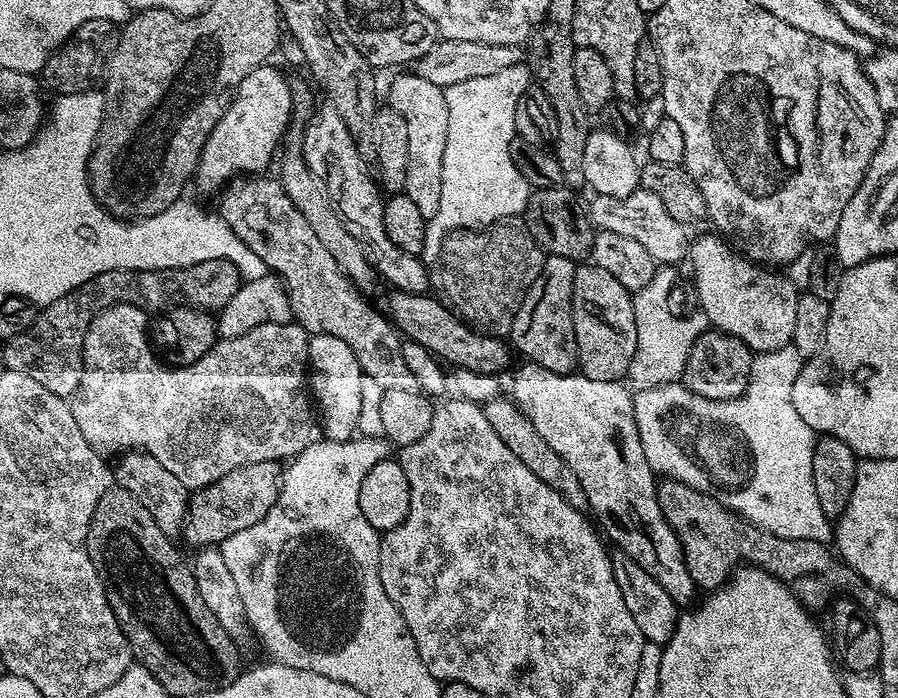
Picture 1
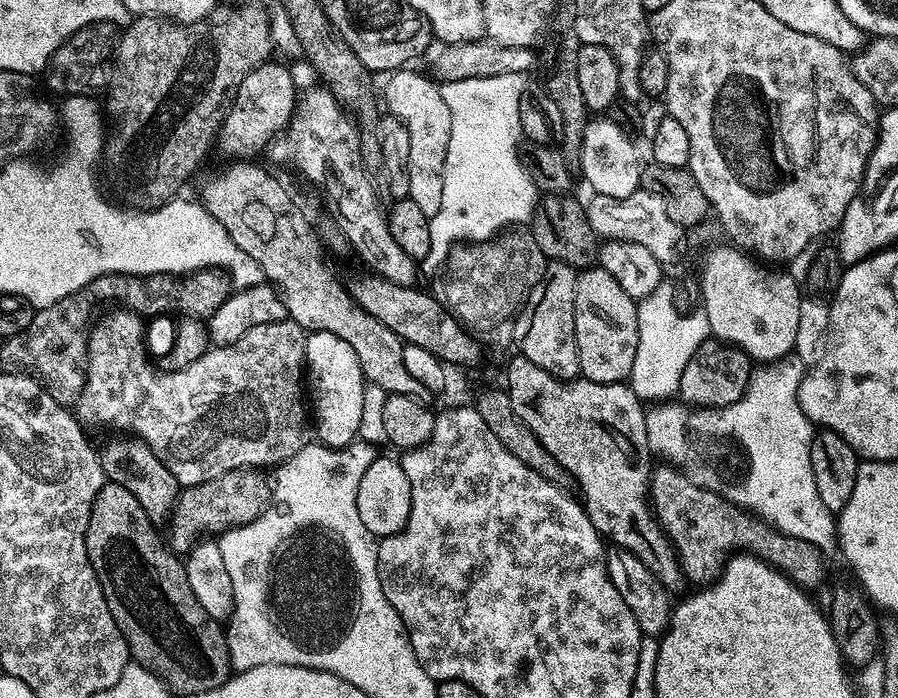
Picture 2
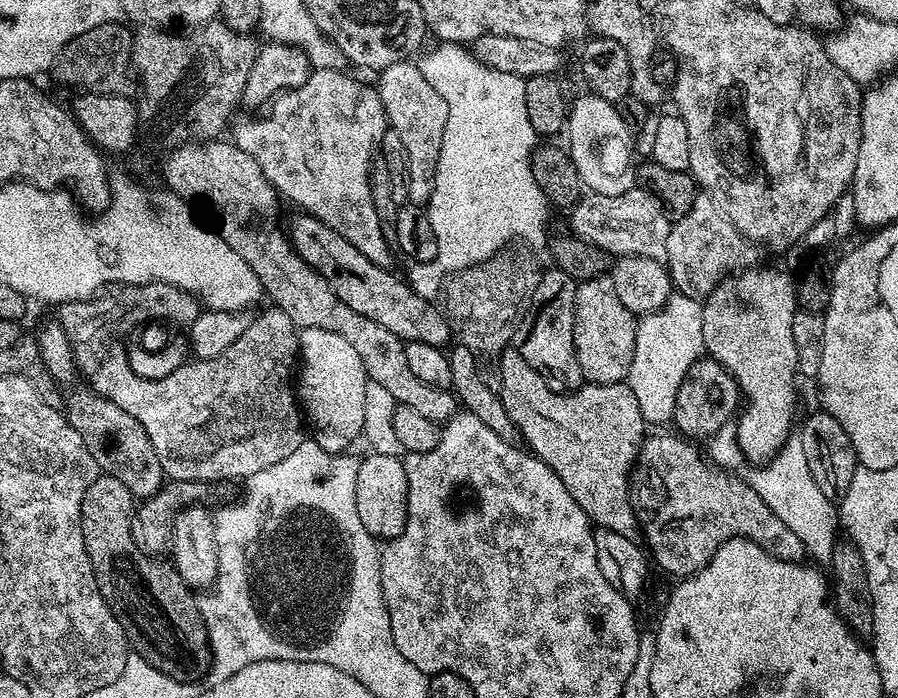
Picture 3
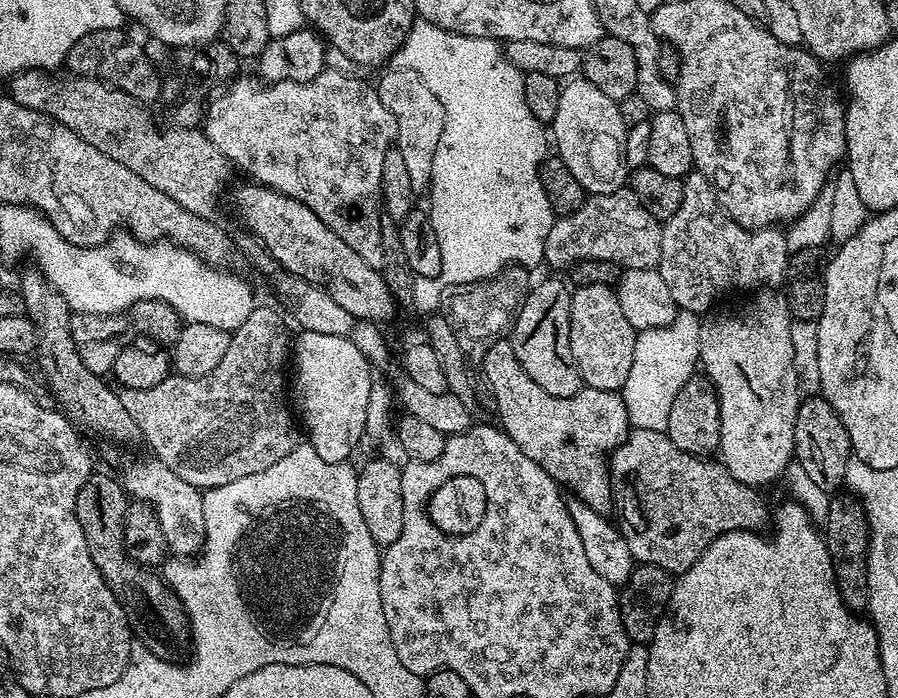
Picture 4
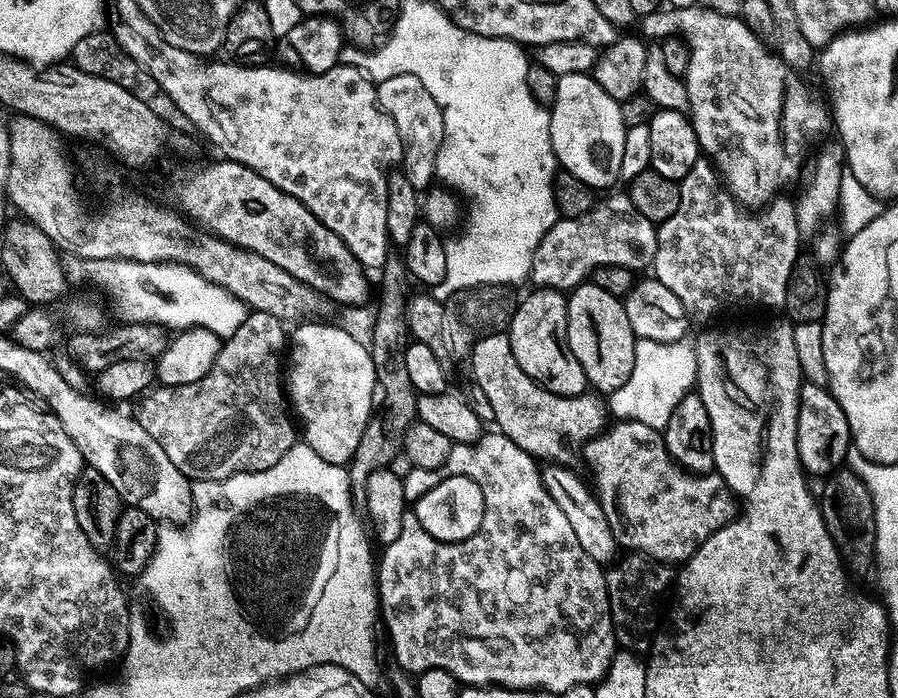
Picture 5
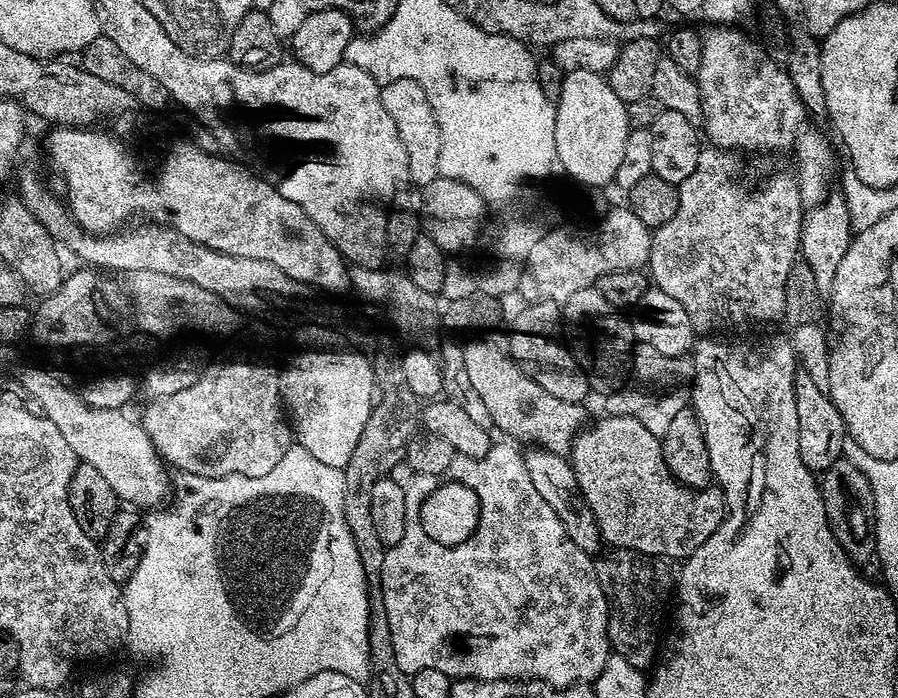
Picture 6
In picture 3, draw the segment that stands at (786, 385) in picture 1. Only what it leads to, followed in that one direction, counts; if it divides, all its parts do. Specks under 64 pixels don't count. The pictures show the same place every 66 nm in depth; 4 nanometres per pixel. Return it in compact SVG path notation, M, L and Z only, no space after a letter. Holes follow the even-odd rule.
M789 435L787 442L779 448L763 466L755 469L756 473L750 477L752 489L802 538L807 555L817 565L831 565L834 546L838 543L838 529L840 528L840 517L837 505L822 490L818 490L818 482L814 482L814 474L810 474L810 466L806 462L806 450L802 450L802 442L799 435Z

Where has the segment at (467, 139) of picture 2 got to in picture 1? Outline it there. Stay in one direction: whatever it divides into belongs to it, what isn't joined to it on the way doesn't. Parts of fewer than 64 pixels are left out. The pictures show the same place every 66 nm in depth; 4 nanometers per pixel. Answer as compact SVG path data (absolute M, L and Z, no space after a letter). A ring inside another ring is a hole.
M523 63L512 68L498 70L486 78L470 78L444 89L446 106L450 110L450 130L446 130L446 154L442 154L442 206L438 214L429 221L429 229L434 234L442 233L446 227L452 228L458 222L475 222L478 227L491 225L519 217L528 206L530 185L512 161L512 142L517 139L514 126L514 110L518 98L530 87L530 72Z

